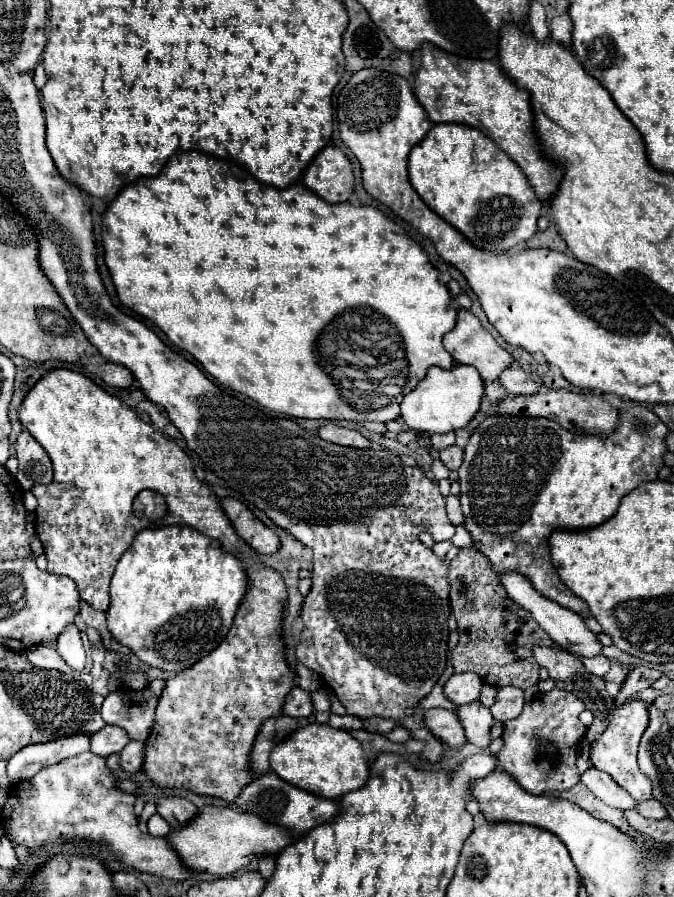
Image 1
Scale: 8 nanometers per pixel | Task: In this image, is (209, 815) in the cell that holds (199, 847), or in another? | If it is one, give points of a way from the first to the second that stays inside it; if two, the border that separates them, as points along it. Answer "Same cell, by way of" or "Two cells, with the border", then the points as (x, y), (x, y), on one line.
Same cell, by way of (197, 830)

